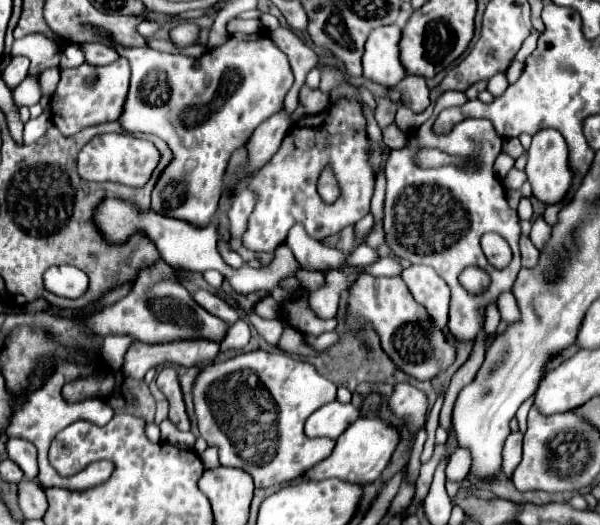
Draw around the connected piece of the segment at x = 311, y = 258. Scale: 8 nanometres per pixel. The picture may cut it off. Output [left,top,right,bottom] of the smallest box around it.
[285,224,347,270]

